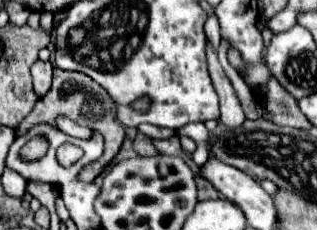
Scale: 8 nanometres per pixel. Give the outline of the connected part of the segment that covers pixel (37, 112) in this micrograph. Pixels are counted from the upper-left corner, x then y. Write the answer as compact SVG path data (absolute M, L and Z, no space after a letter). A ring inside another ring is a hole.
M56 68L56 70L54 70L54 82L52 82L50 92L36 102L34 110L30 112L30 116L26 116L26 120L16 128L16 134L20 136L20 134L24 134L30 126L36 126L36 124L40 124L40 122L50 122L50 124L54 124L54 118L56 118L58 114L66 114L66 116L70 116L74 122L78 122L80 126L88 126L88 128L94 128L94 130L102 132L102 136L104 136L104 140L106 140L102 158L98 158L96 162L88 164L88 166L82 168L80 174L78 174L78 178L80 178L82 182L92 182L92 180L100 174L100 170L116 156L116 152L120 150L122 140L124 140L124 128L112 128L112 120L116 120L116 108L118 108L118 106L116 106L116 102L108 96L108 92L106 92L104 88L100 88L90 76L86 76L86 74L82 74L82 72L66 72L66 70Z

